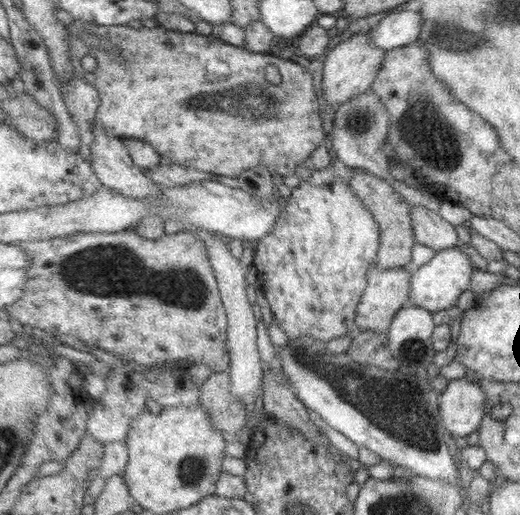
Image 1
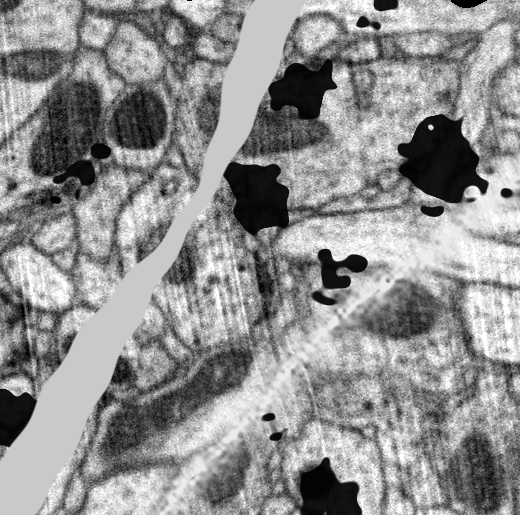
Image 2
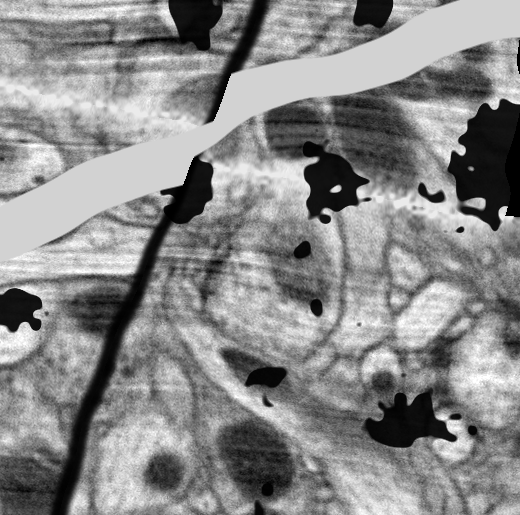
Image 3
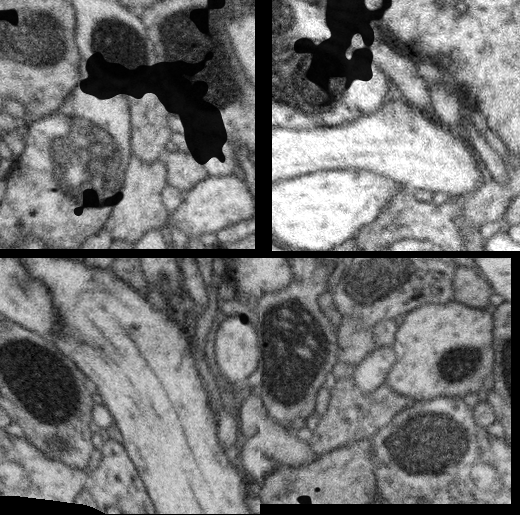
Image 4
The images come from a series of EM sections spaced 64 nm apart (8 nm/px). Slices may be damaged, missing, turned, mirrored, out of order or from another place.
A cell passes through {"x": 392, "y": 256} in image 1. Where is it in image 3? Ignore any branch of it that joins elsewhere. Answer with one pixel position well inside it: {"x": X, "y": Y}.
{"x": 366, "y": 228}

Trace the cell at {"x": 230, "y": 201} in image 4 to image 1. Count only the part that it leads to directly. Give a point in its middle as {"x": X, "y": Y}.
{"x": 435, "y": 286}

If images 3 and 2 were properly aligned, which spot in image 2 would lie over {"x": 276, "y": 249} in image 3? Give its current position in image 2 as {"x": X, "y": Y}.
{"x": 199, "y": 242}

